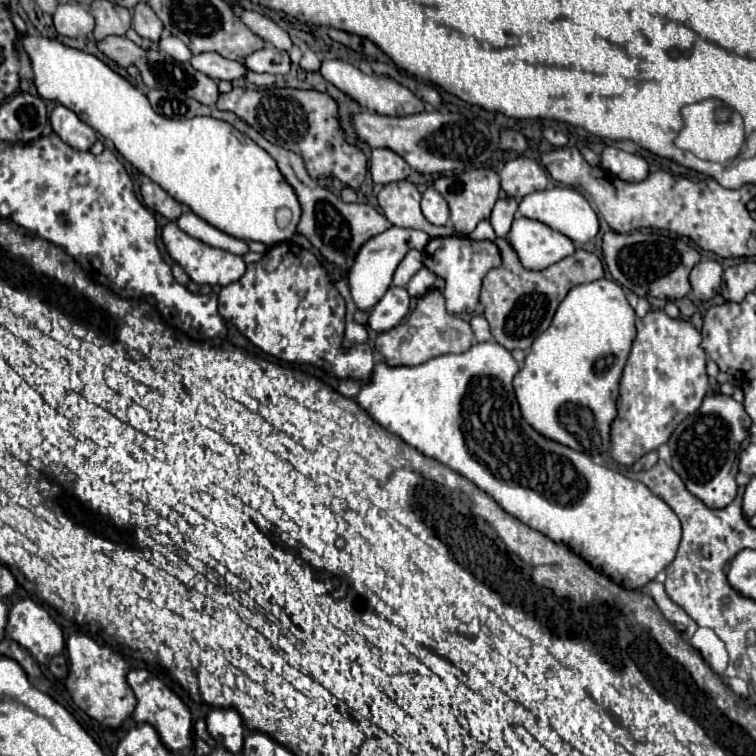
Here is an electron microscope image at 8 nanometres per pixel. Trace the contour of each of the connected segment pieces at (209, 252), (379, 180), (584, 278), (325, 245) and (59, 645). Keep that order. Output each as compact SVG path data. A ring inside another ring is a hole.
M174 222L166 224L164 230L162 230L162 240L164 240L164 246L168 250L168 254L186 270L186 274L198 282L198 284L210 284L210 286L226 286L226 284L232 284L234 280L240 280L246 272L246 264L242 260L242 256L236 256L236 254L230 254L230 252L224 252L220 248L212 248L192 236L188 236L186 232L182 232Z
M376 148L372 150L370 156L370 174L376 184L390 184L398 182L410 176L410 166L406 160L402 160L396 152L386 150L386 148Z
M496 238L496 246L502 252L502 264L484 276L480 304L484 306L484 318L490 324L492 336L510 352L514 348L528 350L532 346L534 338L538 338L550 326L556 308L574 286L604 278L600 258L586 250L576 250L572 256L552 264L546 270L528 270L522 266L516 250L508 240Z
M312 180L312 188L294 188L294 190L302 204L302 220L298 224L298 232L306 236L312 242L312 246L318 248L320 254L328 262L334 262L344 274L348 274L360 246L392 226L386 220L386 216L382 216L374 206L358 204L358 202L346 204L330 190L318 186L314 180Z
M26 598L16 602L8 612L6 634L22 644L40 664L48 664L48 660L64 650L64 636L50 614Z

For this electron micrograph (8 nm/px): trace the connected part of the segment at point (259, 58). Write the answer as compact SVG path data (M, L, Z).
M264 46L258 52L246 56L244 66L258 74L286 74L290 70L290 58L286 52L280 52L272 46Z

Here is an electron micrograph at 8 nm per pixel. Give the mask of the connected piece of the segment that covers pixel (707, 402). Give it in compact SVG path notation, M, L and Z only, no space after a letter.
M714 394L706 396L700 410L690 414L670 436L668 446L672 452L672 468L686 484L688 492L700 498L708 508L726 508L738 490L738 454L748 438L752 420L744 406L730 396Z

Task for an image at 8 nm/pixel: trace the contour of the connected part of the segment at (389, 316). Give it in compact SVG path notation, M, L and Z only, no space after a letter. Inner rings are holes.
M390 286L388 292L382 296L382 300L370 310L368 314L368 326L376 332L386 332L394 326L398 326L410 310L410 294L406 288Z

